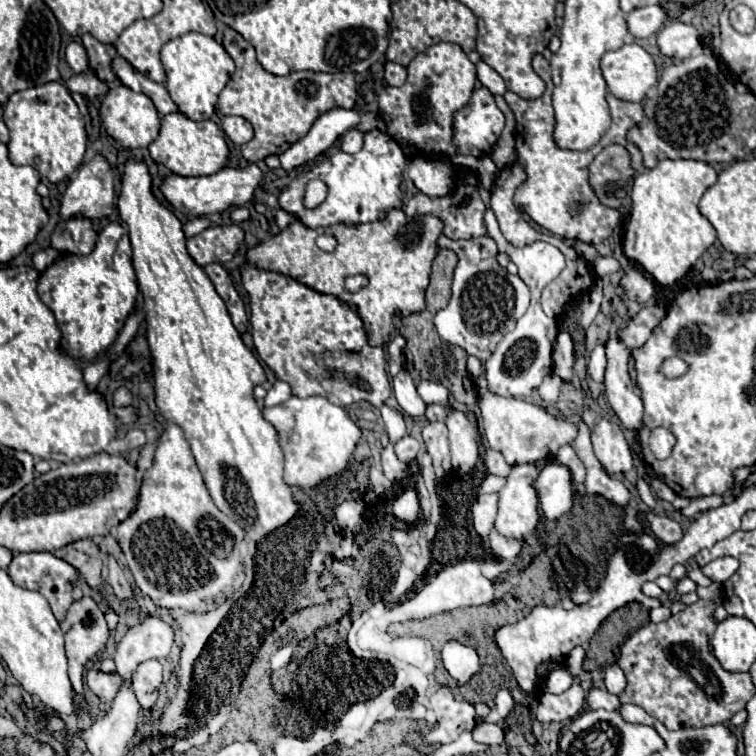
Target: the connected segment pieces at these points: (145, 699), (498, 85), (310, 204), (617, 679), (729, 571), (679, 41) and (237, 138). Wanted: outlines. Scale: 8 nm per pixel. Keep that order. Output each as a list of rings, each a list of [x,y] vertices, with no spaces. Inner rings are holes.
[[[145,661],[137,667],[135,675],[133,675],[133,683],[131,689],[135,691],[141,707],[145,707],[147,711],[155,705],[157,701],[157,691],[161,685],[161,665],[155,661]]]
[[[479,61],[479,63],[477,63],[477,79],[479,79],[493,95],[503,95],[503,93],[507,91],[503,79],[499,77],[499,73],[497,73],[495,69],[491,69],[485,61]]]
[[[311,179],[305,187],[305,197],[303,197],[303,203],[307,209],[315,209],[319,207],[327,197],[327,187],[321,179]]]
[[[613,663],[613,665],[609,665],[607,669],[605,669],[605,677],[603,677],[603,681],[605,681],[605,689],[609,691],[609,693],[615,693],[615,695],[619,695],[623,689],[625,689],[625,675],[623,675],[623,671],[619,669],[619,665],[617,663]]]
[[[719,557],[719,559],[711,561],[711,563],[707,563],[701,571],[703,571],[711,581],[723,583],[723,581],[727,581],[727,579],[737,571],[737,565],[739,565],[739,563],[737,563],[733,557]]]
[[[673,21],[665,25],[657,35],[657,45],[663,55],[673,59],[687,59],[691,57],[693,49],[701,45],[699,31],[693,25]]]
[[[233,115],[231,117],[223,117],[221,119],[221,129],[225,131],[225,135],[235,145],[243,145],[243,143],[249,143],[253,139],[253,127],[243,117],[233,117]]]

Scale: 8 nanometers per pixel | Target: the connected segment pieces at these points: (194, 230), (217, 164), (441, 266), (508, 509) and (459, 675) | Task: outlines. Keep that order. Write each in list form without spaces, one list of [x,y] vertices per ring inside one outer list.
[[[195,217],[195,219],[191,219],[183,225],[183,231],[185,231],[187,237],[193,237],[193,235],[197,235],[197,233],[209,229],[209,227],[211,227],[211,221],[207,217]]]
[[[171,113],[161,119],[159,137],[149,145],[149,153],[157,163],[183,177],[213,175],[221,171],[229,159],[225,135],[213,121],[191,121],[181,113]]]
[[[441,249],[433,261],[431,283],[427,287],[427,311],[431,315],[445,307],[445,303],[449,303],[453,267],[457,267],[457,255],[453,255],[453,251],[449,249]]]
[[[513,465],[505,487],[499,491],[499,511],[495,529],[507,537],[521,539],[539,523],[539,501],[533,481],[539,471],[535,465]]]
[[[459,641],[445,643],[445,651],[441,651],[441,659],[449,675],[455,677],[461,685],[467,683],[479,671],[477,651],[469,645],[461,645]]]

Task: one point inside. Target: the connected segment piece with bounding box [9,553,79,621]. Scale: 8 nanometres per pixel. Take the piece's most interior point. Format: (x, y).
(53, 578)

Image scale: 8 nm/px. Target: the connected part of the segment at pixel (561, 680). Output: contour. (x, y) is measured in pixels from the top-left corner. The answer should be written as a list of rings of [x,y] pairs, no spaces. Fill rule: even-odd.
[[[557,667],[557,669],[553,669],[553,671],[547,675],[547,679],[545,679],[545,689],[547,689],[549,693],[563,693],[563,691],[567,691],[567,689],[571,687],[573,681],[575,681],[573,675],[571,675],[565,667]]]

